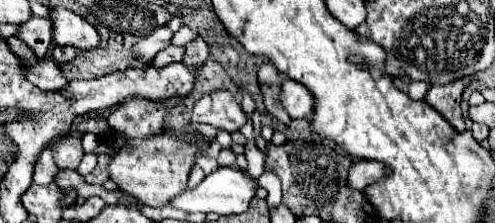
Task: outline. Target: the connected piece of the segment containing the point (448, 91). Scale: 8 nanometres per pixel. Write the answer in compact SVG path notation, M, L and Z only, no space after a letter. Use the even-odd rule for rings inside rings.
M463 77L447 85L431 85L425 95L425 101L435 107L453 127L457 127L457 131L465 129L465 119L461 115L461 97L471 81L473 77Z

